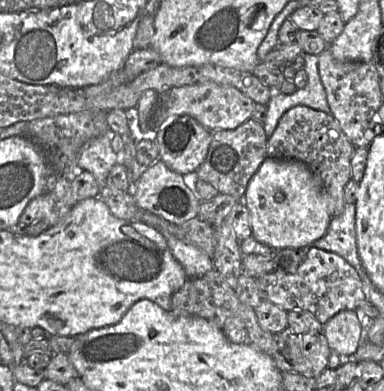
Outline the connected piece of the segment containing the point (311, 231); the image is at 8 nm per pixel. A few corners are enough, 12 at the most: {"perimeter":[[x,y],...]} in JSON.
{"perimeter":[[267,157],[243,203],[252,236],[310,246],[332,219],[306,164]]}

